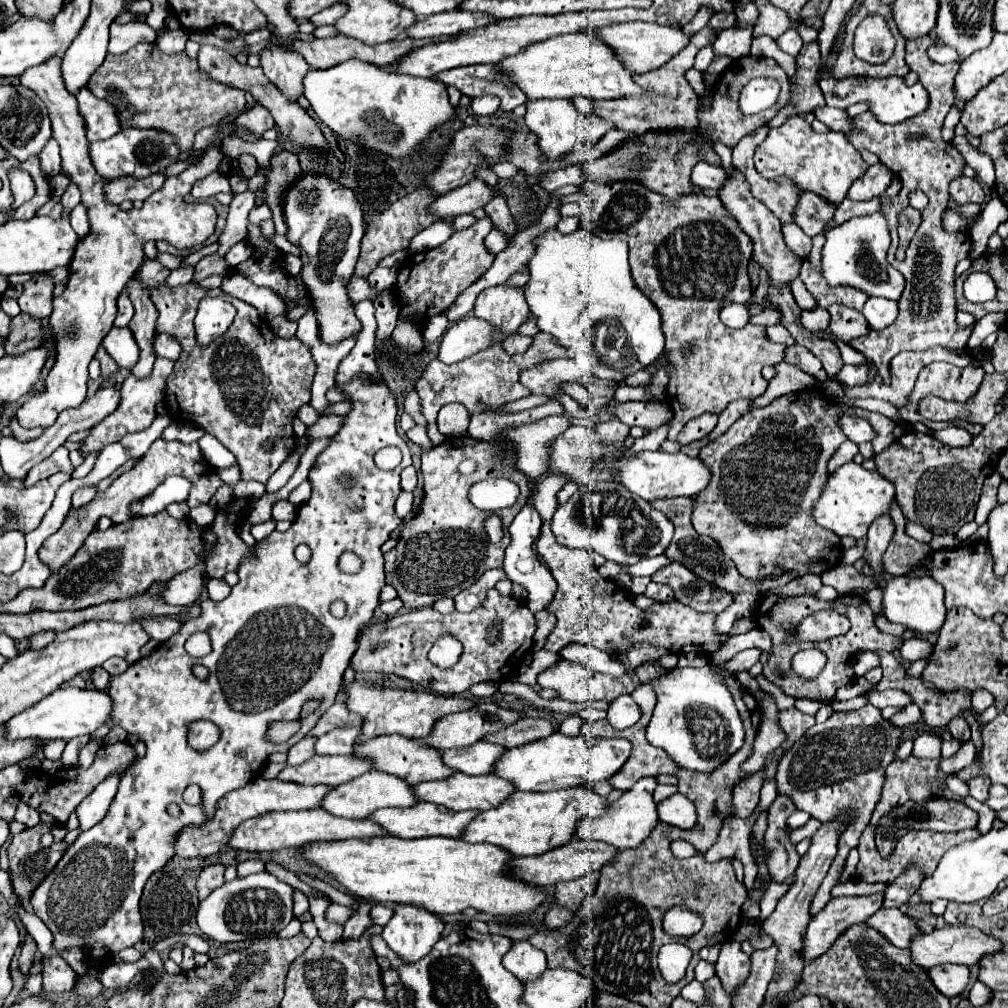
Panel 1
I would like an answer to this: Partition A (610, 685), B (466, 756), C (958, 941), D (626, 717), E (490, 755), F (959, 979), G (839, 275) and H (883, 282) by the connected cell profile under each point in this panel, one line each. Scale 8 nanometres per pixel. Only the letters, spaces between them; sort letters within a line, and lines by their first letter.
A
B E
C
D
F
G H

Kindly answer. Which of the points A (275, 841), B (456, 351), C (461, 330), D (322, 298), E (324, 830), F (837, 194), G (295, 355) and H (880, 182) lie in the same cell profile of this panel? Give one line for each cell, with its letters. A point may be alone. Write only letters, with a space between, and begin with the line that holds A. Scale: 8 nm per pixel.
A E
B C
D
F
G
H

